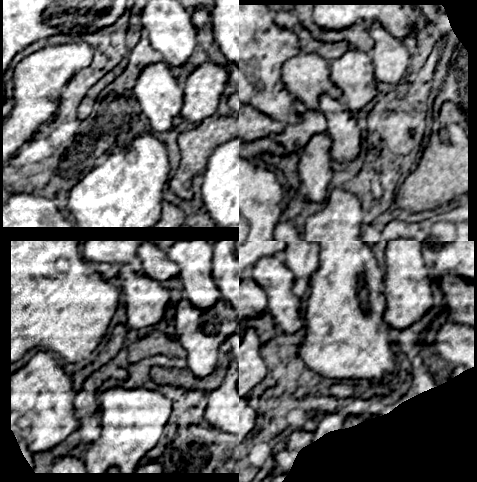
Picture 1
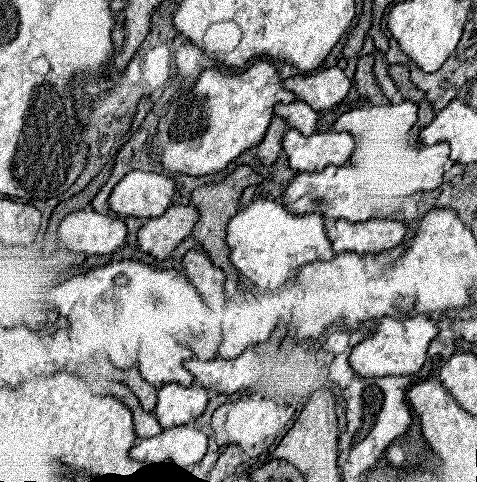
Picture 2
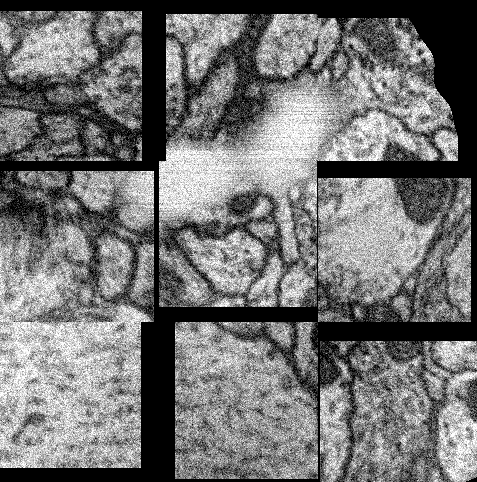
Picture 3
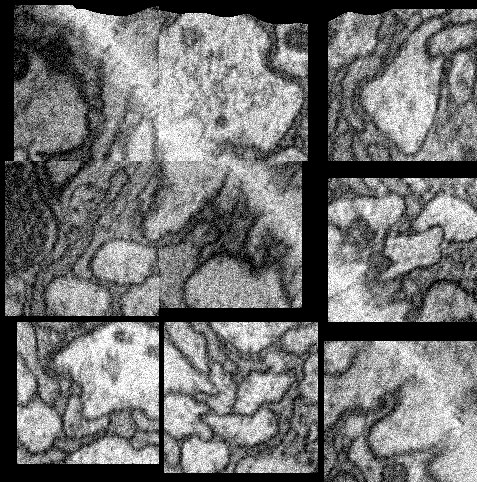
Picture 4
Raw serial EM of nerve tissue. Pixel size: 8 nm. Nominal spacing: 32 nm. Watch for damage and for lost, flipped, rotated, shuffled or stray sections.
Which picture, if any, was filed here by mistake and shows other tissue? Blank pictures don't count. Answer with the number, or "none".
3

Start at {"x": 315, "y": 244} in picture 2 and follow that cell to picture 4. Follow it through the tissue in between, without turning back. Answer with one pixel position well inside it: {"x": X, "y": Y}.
{"x": 224, "y": 301}

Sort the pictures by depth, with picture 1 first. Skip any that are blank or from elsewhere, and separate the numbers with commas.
1, 4, 2

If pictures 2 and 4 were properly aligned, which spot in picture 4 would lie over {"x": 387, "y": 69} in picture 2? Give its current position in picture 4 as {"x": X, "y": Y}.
{"x": 366, "y": 150}

